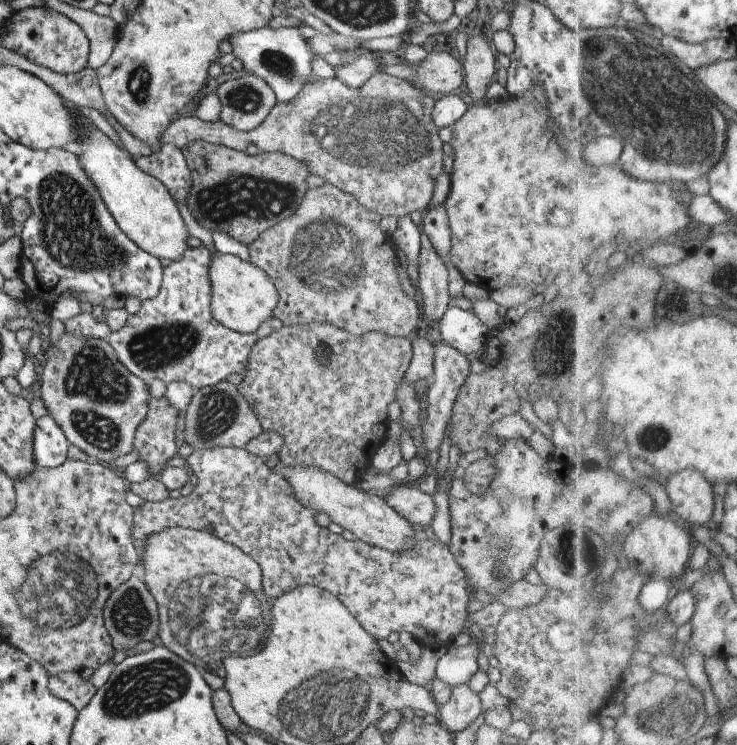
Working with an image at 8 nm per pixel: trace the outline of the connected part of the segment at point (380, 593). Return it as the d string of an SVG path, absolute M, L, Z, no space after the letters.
M239 447L196 450L185 460L185 465L195 473L195 485L190 494L161 501L143 501L138 508L132 508L131 540L139 561L143 558L145 538L163 528L206 531L223 542L231 543L257 562L261 568L263 597L267 601L303 585L317 586L331 592L342 602L361 628L375 639L386 639L390 632L407 632L421 647L433 649L448 646L453 637L463 630L471 610L469 590L465 574L449 552L448 545L419 535L417 544L411 550L387 552L359 539L345 540L315 523L315 510L297 502L289 482L279 472L268 469L262 459Z

